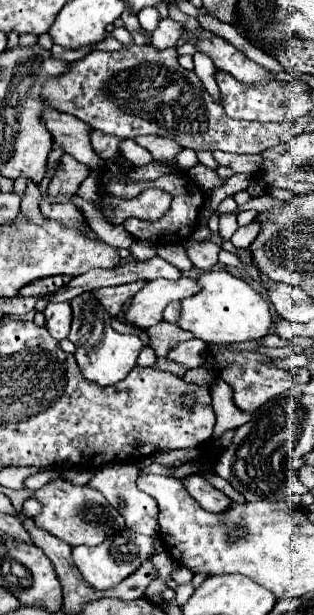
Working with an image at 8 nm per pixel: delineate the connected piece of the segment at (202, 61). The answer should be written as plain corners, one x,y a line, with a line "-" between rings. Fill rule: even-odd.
196,52
194,54
194,72
204,82
206,90
214,96
214,100
220,102
220,92
218,92
218,86
216,86
216,80
214,80
214,74
216,74
214,62
208,56
202,56
200,52

